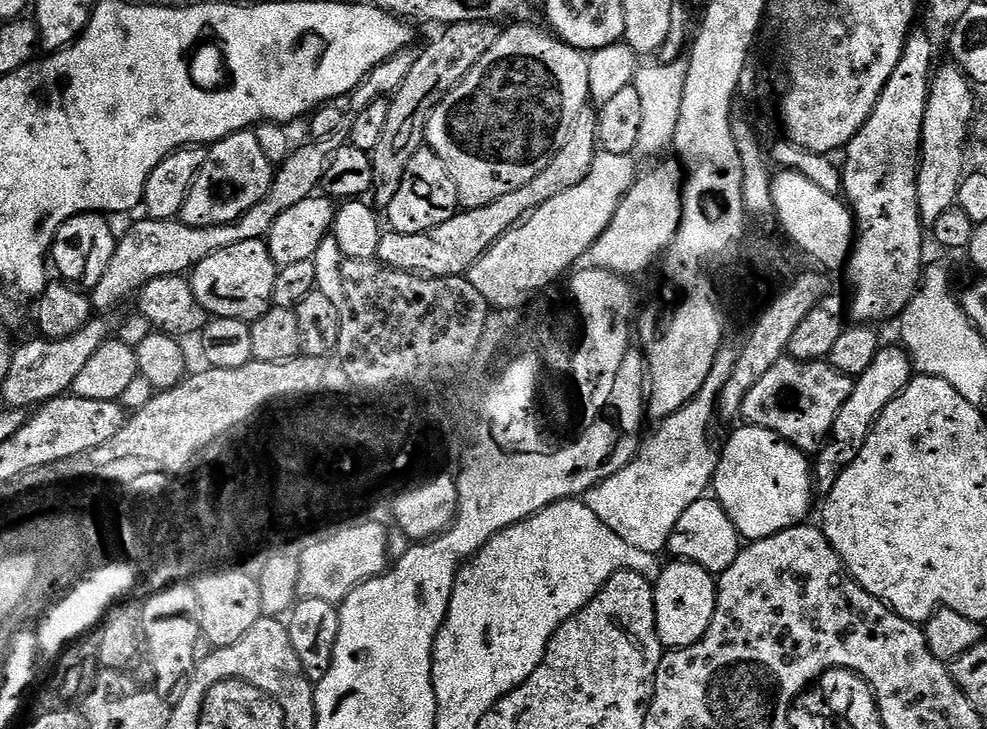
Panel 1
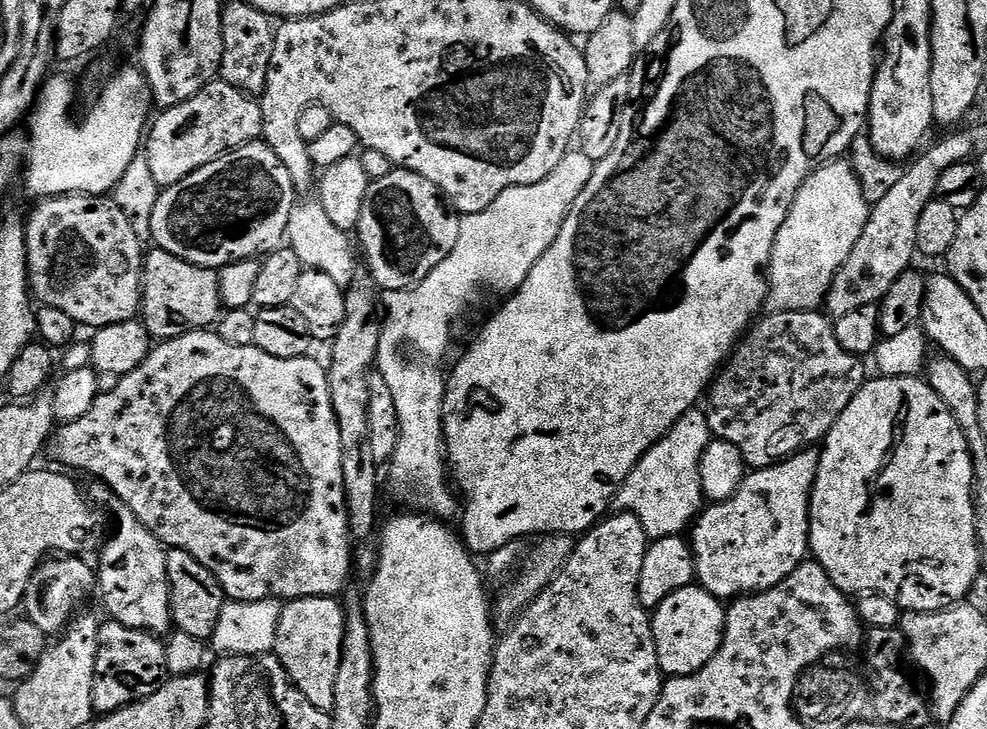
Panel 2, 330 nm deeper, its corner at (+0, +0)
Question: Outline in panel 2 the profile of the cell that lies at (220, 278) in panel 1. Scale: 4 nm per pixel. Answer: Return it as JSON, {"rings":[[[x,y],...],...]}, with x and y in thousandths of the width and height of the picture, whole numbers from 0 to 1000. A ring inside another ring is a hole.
{"rings":[[[151,339],[146,353],[146,401],[142,405],[141,432],[151,462],[158,469],[165,469],[189,455],[214,451],[225,432],[222,372],[194,362],[163,340]]]}

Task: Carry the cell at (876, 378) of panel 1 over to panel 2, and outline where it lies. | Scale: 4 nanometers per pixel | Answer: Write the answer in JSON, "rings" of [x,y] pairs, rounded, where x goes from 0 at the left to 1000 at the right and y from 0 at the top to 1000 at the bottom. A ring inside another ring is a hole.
{"rings":[[[820,612],[778,642],[759,646],[740,684],[718,690],[710,701],[699,724],[701,770],[705,774],[704,794],[708,805],[730,826],[741,826],[752,818],[761,818],[763,812],[780,809],[788,804],[792,793],[804,787],[806,778],[815,772],[821,757],[819,695],[823,687],[830,632],[830,619]]]}

